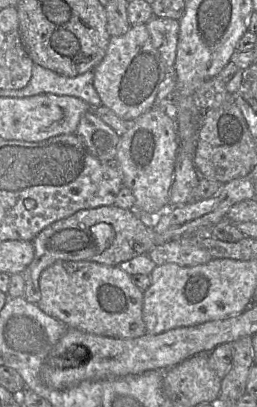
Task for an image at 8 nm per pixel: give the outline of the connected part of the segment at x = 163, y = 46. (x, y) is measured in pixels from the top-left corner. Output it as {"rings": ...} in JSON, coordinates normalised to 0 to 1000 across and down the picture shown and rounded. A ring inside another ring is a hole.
{"rings":[[[591,42],[568,59],[603,120],[646,167],[646,184],[673,170],[696,84],[696,52],[665,44]]]}

